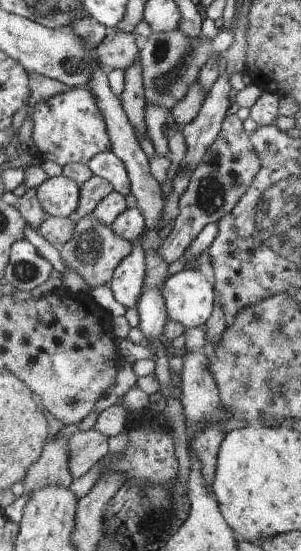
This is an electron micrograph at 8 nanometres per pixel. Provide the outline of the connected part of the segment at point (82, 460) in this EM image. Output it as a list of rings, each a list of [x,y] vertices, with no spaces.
[[[94,428],[85,432],[77,431],[71,436],[70,465],[75,479],[83,478],[89,469],[109,452],[108,438]]]

